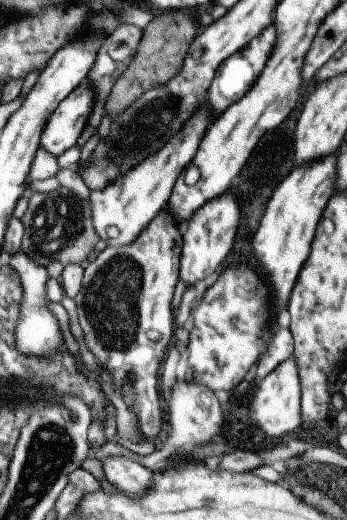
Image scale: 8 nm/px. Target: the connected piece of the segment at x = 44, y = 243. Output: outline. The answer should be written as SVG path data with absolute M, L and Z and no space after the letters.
M60 186L48 193L33 193L27 206L28 210L22 218L26 231L22 249L38 264L47 268L53 260L58 260L64 266L85 266L90 252L101 247L101 236L93 223L93 204L90 198L82 200L66 186Z

